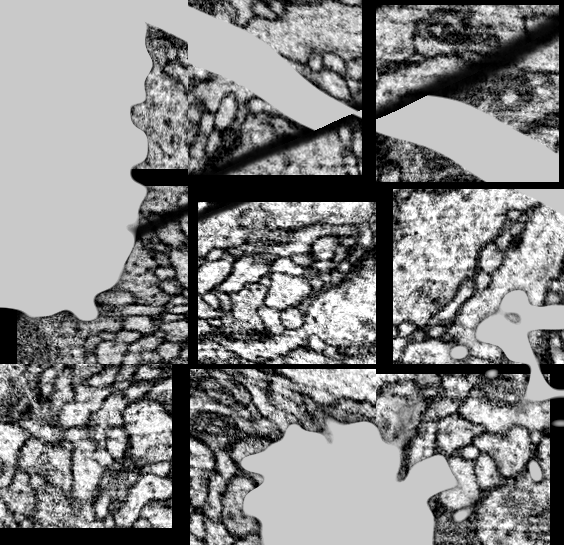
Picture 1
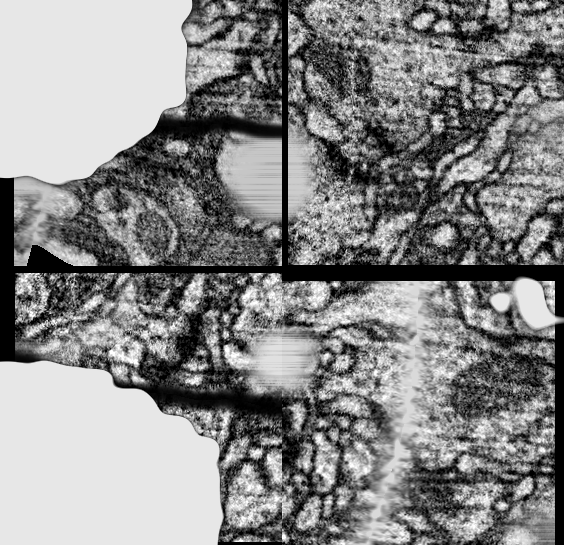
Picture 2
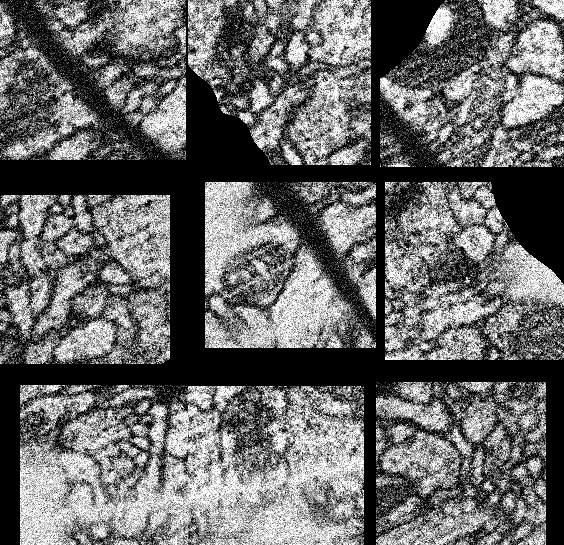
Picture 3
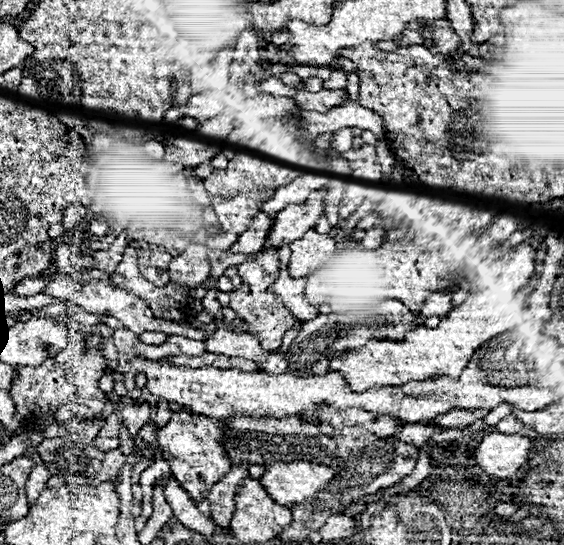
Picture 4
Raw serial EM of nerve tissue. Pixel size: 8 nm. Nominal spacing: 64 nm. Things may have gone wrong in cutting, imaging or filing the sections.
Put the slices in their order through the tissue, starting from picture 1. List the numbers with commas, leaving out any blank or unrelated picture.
1, 3, 4, 2

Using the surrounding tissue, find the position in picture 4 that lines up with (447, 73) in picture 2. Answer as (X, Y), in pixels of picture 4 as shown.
(166, 82)

